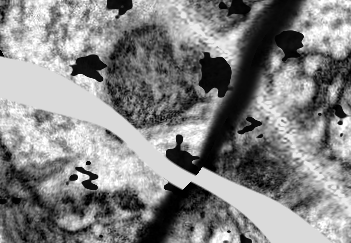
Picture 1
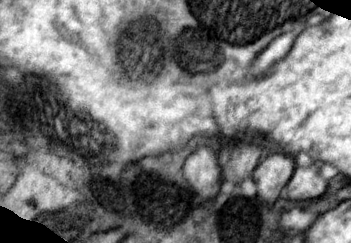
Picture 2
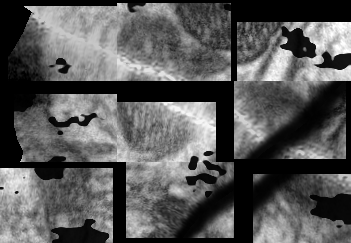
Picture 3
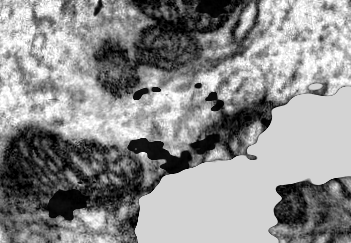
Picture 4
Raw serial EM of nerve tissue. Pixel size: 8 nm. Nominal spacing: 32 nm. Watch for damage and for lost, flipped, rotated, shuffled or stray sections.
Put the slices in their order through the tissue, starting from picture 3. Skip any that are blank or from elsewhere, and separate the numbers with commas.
3, 1, 2, 4

